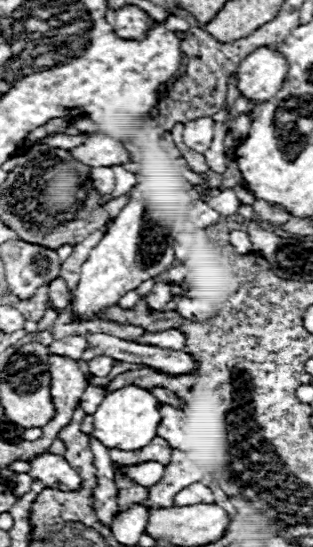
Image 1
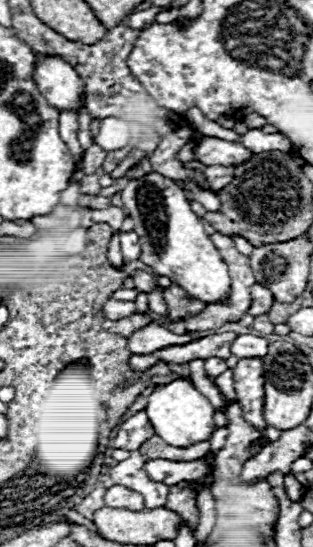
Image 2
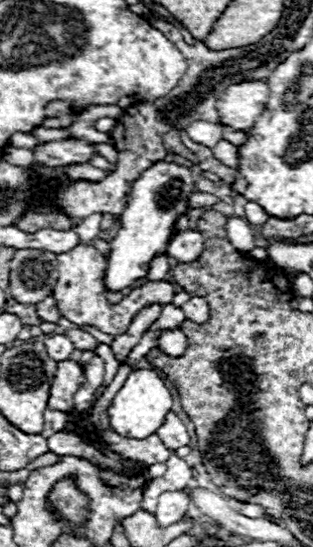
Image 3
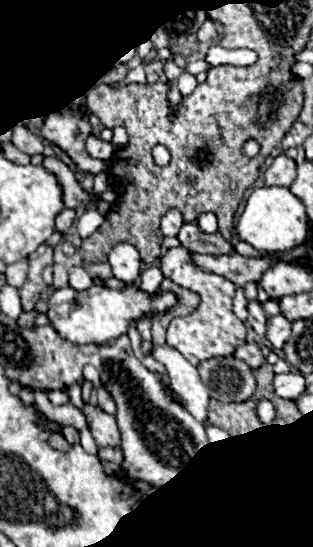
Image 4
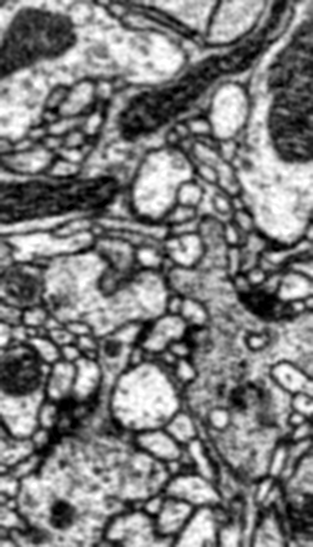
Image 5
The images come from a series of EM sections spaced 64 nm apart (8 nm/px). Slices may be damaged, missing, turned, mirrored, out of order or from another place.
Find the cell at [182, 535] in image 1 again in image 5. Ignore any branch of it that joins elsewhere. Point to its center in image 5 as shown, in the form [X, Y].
[133, 533]

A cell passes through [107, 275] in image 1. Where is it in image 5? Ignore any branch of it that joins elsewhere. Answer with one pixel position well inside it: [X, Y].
[155, 192]

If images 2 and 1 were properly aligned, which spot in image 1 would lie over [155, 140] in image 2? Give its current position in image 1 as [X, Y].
[157, 140]

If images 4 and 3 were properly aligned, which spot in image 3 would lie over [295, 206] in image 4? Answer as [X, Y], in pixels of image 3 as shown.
[141, 427]

